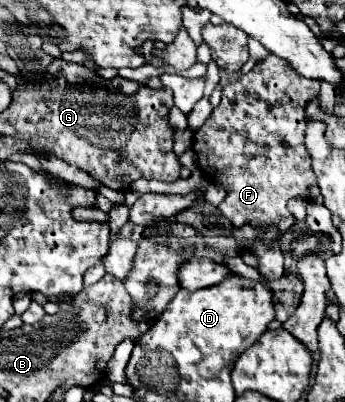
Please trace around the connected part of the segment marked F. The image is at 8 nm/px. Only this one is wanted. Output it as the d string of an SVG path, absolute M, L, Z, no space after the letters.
M271 54L265 60L257 62L249 74L245 74L239 82L223 88L223 98L217 108L213 108L211 116L193 136L193 150L197 154L197 164L203 176L225 188L227 198L217 206L233 226L241 228L243 224L251 224L255 228L277 226L279 234L273 242L265 242L263 238L251 240L251 254L257 258L257 270L263 280L271 282L283 276L283 252L279 248L279 238L290 230L296 219L287 212L287 200L293 196L317 198L317 178L311 168L311 156L305 146L305 106L311 98L319 94L319 82L301 76L287 60Z

